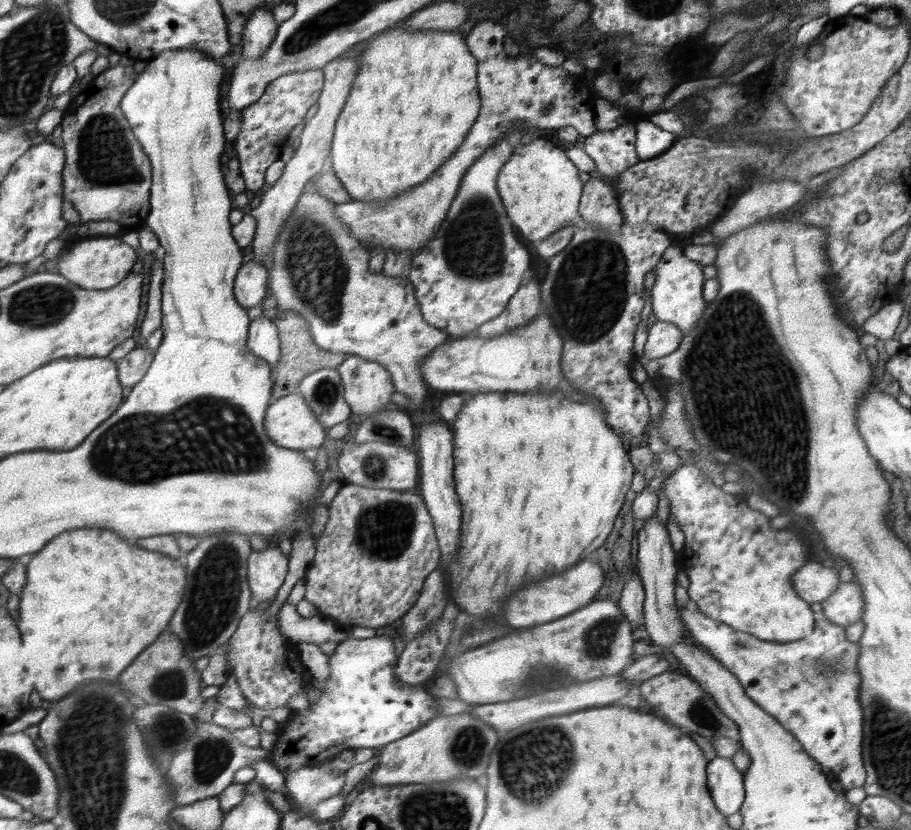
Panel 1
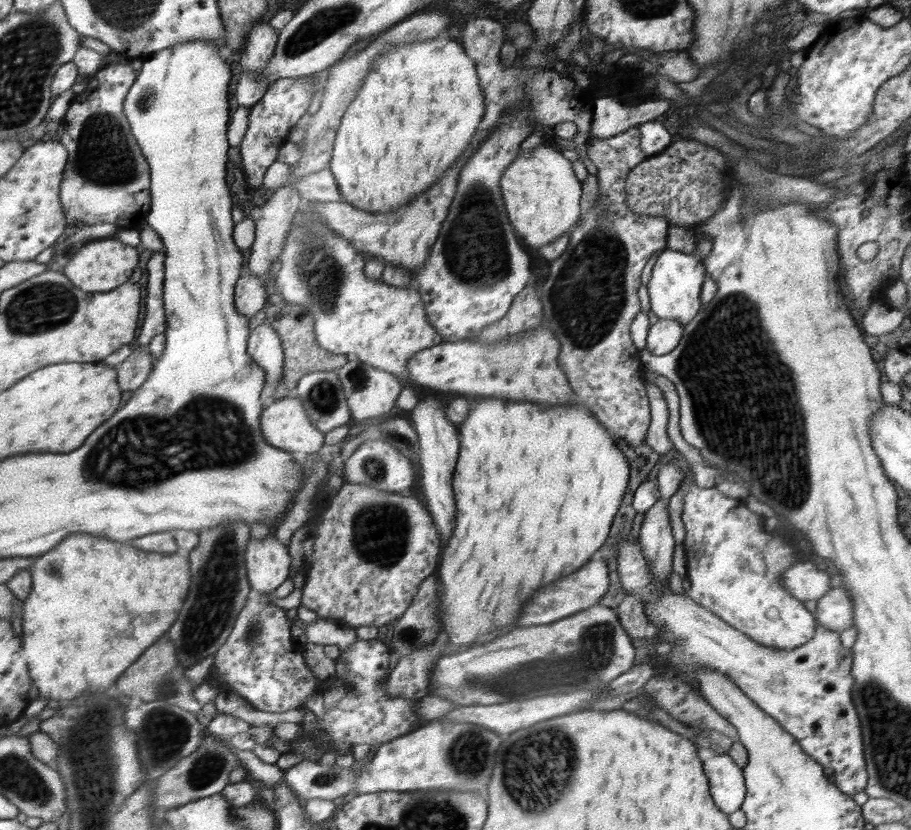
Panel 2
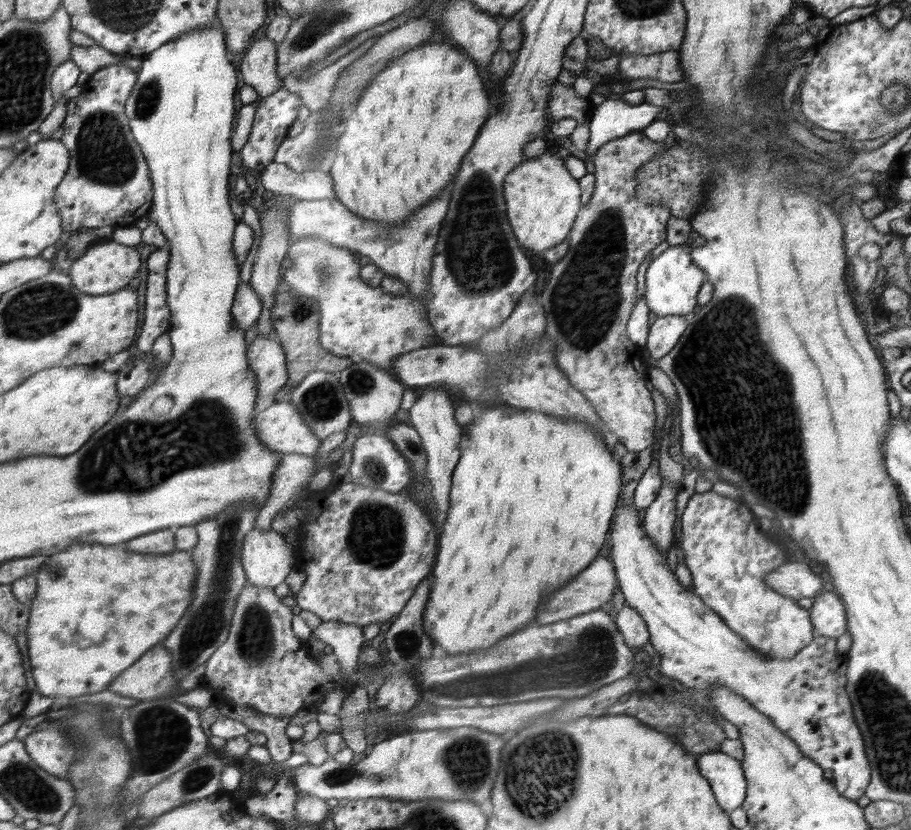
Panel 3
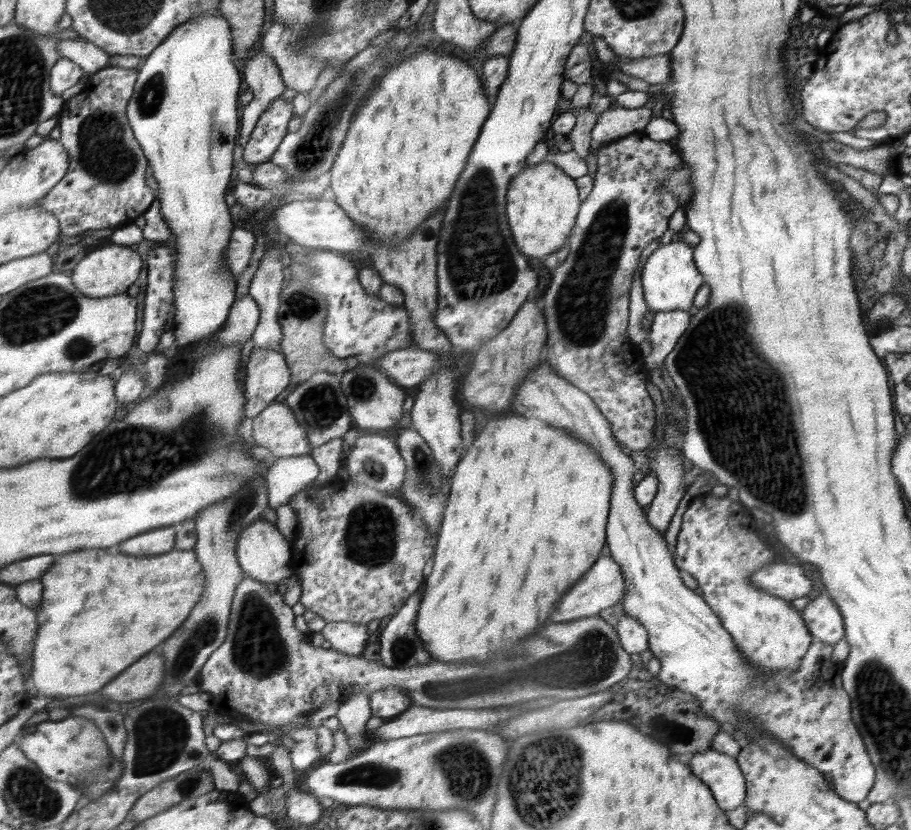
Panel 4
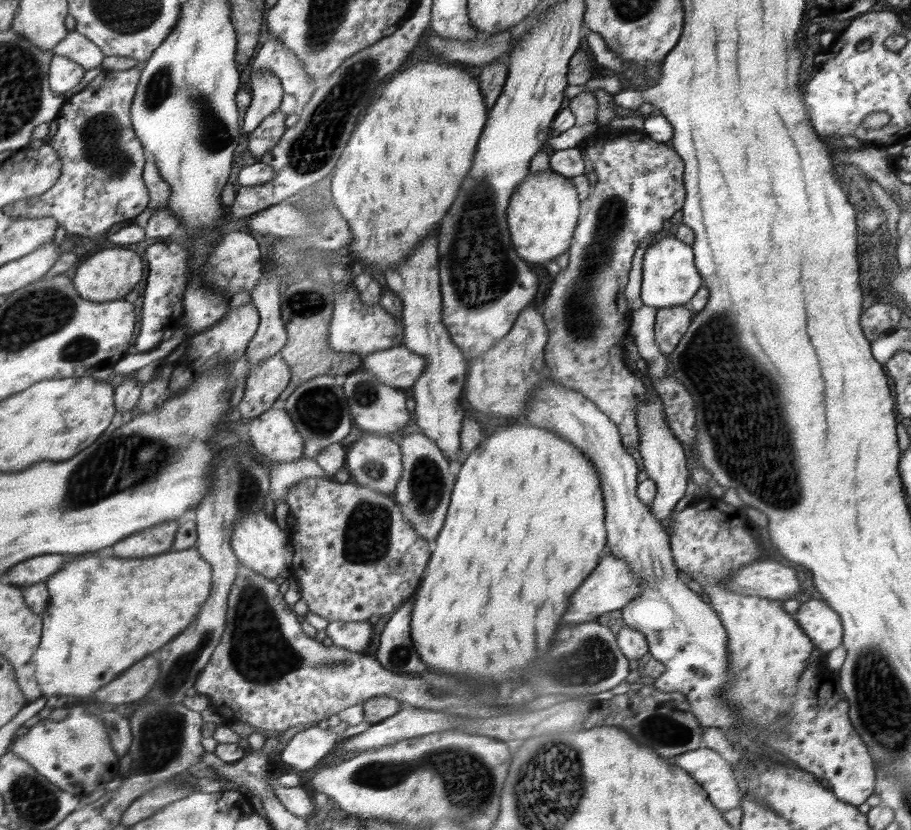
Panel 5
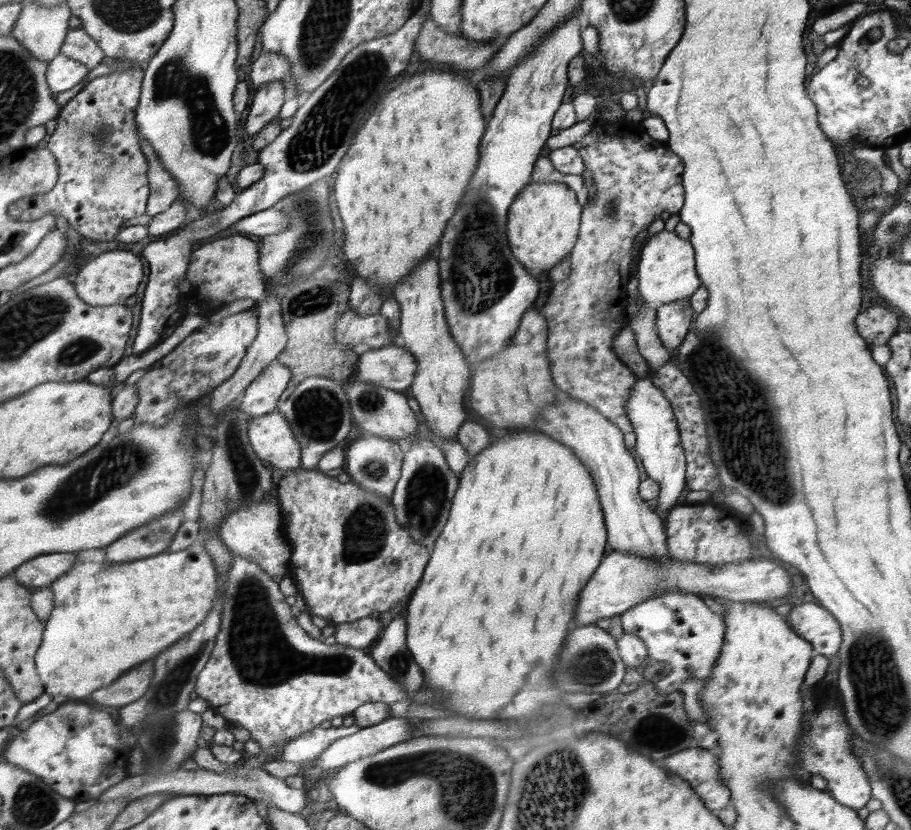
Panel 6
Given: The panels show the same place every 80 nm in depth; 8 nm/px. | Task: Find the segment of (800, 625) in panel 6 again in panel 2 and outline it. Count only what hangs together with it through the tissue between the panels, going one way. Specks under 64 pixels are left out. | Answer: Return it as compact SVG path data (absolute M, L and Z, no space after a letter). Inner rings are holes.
M844 587L830 589L817 600L815 619L817 624L842 632L853 626L853 602Z

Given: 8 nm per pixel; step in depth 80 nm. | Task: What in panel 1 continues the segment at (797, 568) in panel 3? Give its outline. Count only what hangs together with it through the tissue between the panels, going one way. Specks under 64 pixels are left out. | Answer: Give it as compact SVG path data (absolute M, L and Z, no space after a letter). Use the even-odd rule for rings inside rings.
M808 562L791 576L796 594L806 602L821 603L832 594L840 584L839 572L832 567L824 567L822 563Z

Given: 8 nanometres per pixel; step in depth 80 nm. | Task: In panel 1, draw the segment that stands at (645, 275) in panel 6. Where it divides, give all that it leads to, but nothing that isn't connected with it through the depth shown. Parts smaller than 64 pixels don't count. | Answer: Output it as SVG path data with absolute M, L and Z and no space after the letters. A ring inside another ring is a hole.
M671 244L662 253L654 268L656 278L651 290L653 320L675 324L683 334L698 322L708 304L703 297L705 278L702 267L687 250L676 244Z

